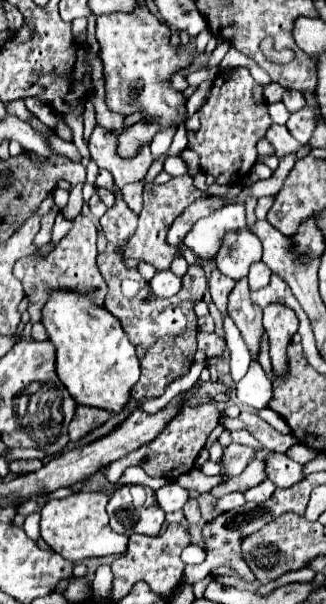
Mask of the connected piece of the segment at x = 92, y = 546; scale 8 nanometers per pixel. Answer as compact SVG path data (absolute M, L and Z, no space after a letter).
M76 492L60 500L50 500L42 508L40 534L44 542L70 562L78 562L92 556L112 556L112 554L118 556L126 552L128 537L124 534L114 534L110 530L106 504L108 504L108 496L94 494L94 492Z

